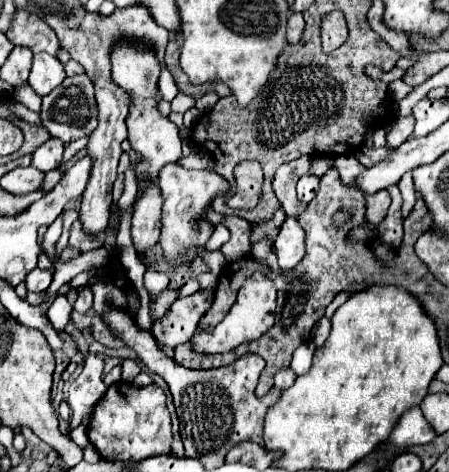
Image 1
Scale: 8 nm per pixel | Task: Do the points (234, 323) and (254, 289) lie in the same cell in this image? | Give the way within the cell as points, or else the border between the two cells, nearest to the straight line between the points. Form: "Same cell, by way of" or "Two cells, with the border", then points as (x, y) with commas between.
Same cell, by way of (249, 306)

